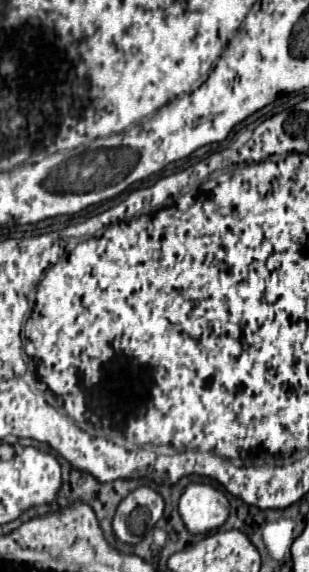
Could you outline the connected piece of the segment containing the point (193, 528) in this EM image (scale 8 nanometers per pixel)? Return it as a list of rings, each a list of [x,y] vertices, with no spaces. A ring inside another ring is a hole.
[[[192,482],[180,496],[180,516],[192,534],[202,534],[224,524],[230,504],[212,484]]]

